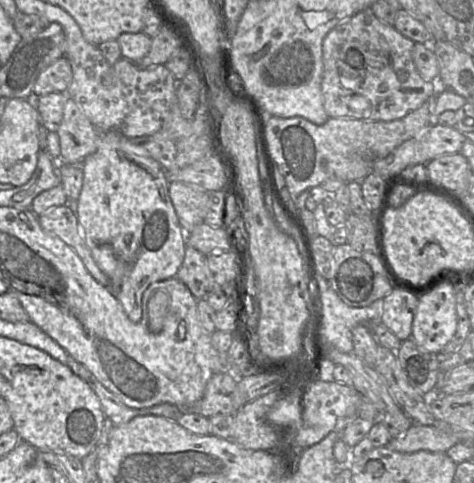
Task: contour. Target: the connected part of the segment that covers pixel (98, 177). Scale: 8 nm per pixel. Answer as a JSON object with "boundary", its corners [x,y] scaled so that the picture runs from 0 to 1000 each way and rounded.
{"boundary":[[[211,277],[205,311],[175,329],[171,344],[175,354],[175,383],[167,408],[156,420],[156,437],[177,484],[179,501],[192,520],[200,545],[228,573],[230,598],[257,629],[268,654],[278,665],[291,667],[302,652],[300,613],[304,602],[321,586],[369,573],[390,530],[395,484],[378,464],[373,443],[357,406],[359,373],[352,366],[352,356],[331,331],[321,327],[295,304],[278,298],[274,288],[262,286],[251,277]]]}

